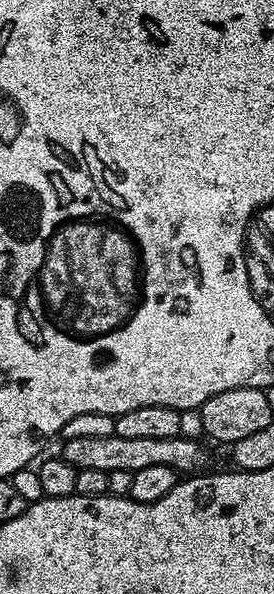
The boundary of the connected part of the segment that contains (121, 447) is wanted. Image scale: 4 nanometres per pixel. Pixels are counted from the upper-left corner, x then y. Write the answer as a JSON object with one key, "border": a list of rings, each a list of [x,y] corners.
{"border":[[[113,433],[108,436],[77,436],[74,439],[63,440],[58,454],[66,464],[70,464],[77,471],[82,468],[99,468],[101,472],[107,474],[110,472],[133,474],[138,468],[166,464],[177,472],[196,472],[203,467],[200,465],[204,462],[204,450],[200,445],[195,438],[127,439]]]}

